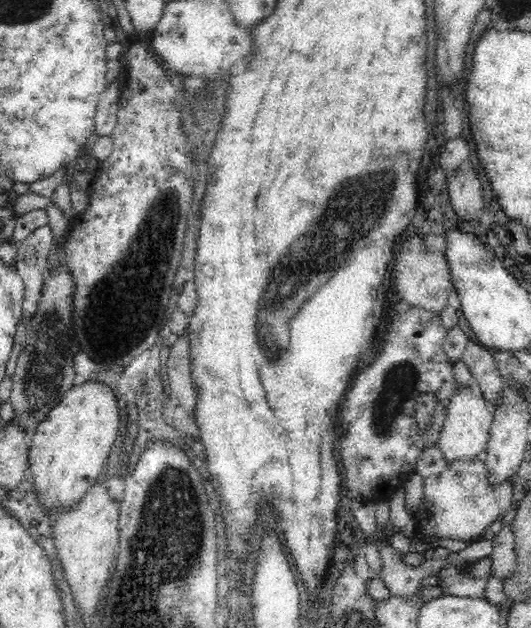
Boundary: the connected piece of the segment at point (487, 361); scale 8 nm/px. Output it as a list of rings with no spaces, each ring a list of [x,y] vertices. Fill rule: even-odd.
[[[470,340],[464,349],[463,361],[470,367],[472,376],[481,388],[480,396],[486,399],[488,405],[493,405],[499,390],[505,385],[493,354],[482,344],[478,345]]]

